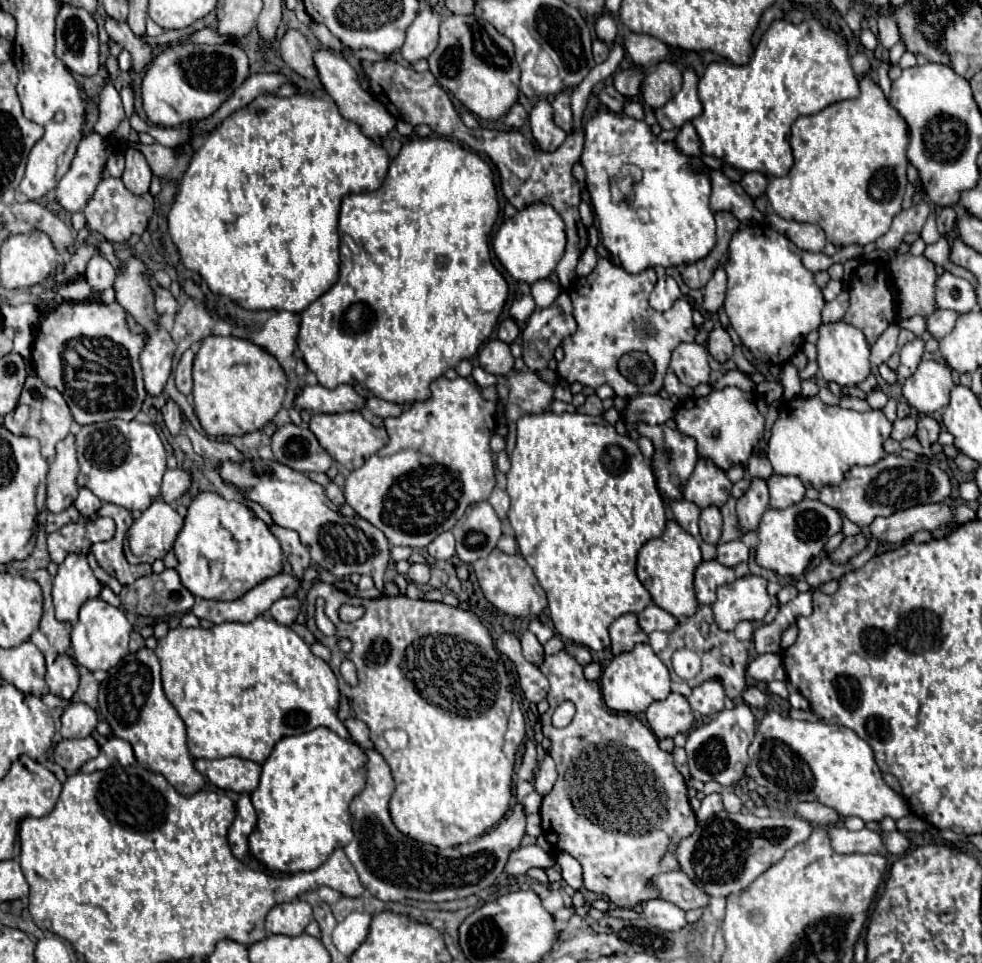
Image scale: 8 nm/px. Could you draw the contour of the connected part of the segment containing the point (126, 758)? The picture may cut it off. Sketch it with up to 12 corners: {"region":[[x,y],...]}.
{"region":[[107,739],[99,757],[81,771],[93,773],[111,765],[135,765],[125,739]]}

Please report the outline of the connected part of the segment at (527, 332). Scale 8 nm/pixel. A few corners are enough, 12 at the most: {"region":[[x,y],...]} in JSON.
{"region":[[563,291],[535,309],[523,329],[525,365],[547,369],[553,351],[577,331]]}

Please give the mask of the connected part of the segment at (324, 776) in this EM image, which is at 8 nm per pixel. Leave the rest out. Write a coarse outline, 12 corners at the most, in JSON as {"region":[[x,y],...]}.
{"region":[[283,737],[251,801],[249,851],[313,871],[353,839],[365,751]]}

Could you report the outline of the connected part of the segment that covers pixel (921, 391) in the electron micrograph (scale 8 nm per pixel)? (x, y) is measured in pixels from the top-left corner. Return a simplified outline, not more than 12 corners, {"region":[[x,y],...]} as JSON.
{"region":[[923,359],[903,383],[903,397],[919,413],[949,403],[951,369]]}

